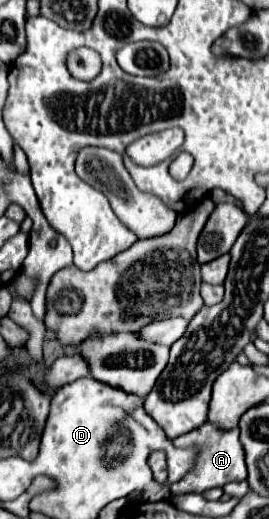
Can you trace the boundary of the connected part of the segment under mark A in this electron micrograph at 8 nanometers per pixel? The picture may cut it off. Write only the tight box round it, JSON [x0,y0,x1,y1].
[171,421,247,495]

